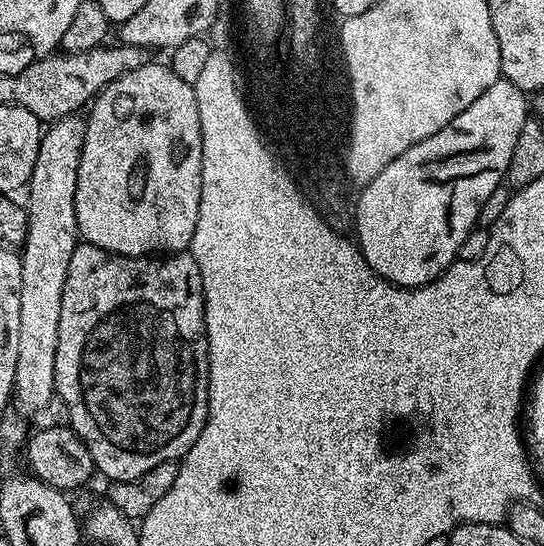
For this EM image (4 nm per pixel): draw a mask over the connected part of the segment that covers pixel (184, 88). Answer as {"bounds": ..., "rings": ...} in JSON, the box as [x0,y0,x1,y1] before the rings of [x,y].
{"bounds":[76,61,202,257],"rings":[[[151,61],[140,69],[132,69],[124,73],[116,81],[112,81],[99,95],[94,96],[85,116],[86,132],[84,145],[80,153],[80,169],[76,177],[76,221],[78,234],[83,240],[96,245],[114,255],[136,255],[150,257],[155,253],[182,253],[187,250],[196,233],[196,217],[200,213],[200,197],[202,196],[202,130],[200,129],[200,113],[196,109],[196,93],[191,83],[180,81],[176,73],[165,62]]]}

